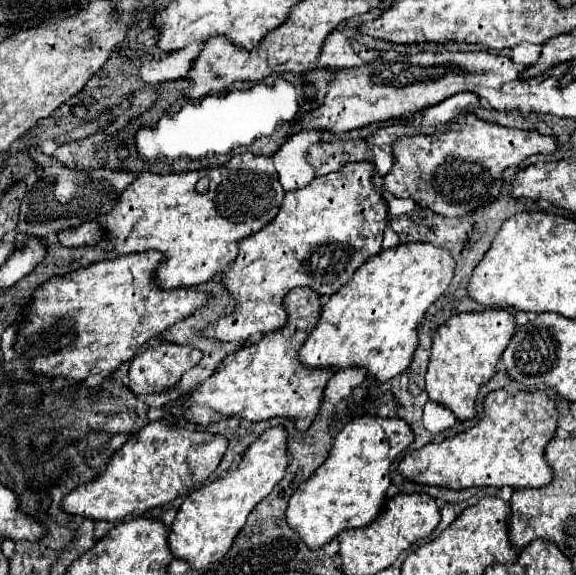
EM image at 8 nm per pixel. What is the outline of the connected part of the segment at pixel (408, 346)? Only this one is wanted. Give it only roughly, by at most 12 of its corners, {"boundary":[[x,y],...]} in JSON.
{"boundary":[[426,242],[370,256],[322,306],[306,368],[392,380],[446,292]]}

